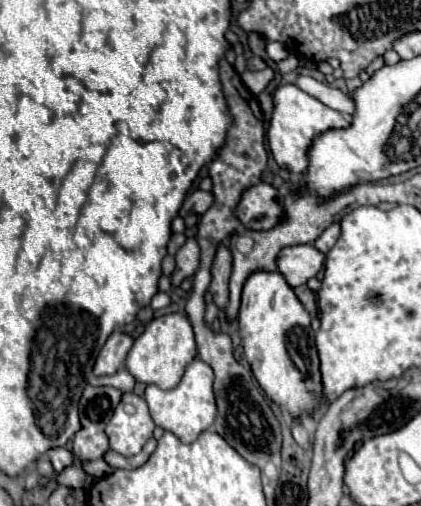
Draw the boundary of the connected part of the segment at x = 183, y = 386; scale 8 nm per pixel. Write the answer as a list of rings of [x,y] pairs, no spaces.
[[[196,358],[186,366],[182,380],[176,388],[162,390],[154,384],[146,386],[146,402],[148,402],[154,424],[176,434],[186,444],[194,442],[198,438],[198,434],[204,432],[206,428],[210,428],[216,418],[216,400],[214,400],[212,384],[214,384],[212,368],[206,366],[206,362],[202,362],[200,358]]]

